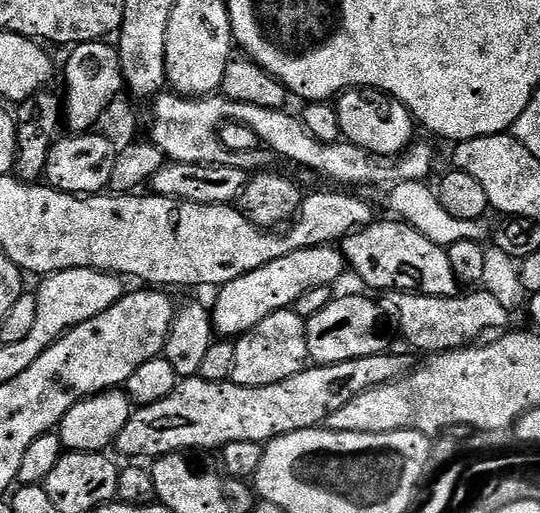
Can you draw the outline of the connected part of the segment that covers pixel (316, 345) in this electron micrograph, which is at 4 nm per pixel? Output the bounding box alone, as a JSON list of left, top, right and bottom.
[306,294,391,366]

